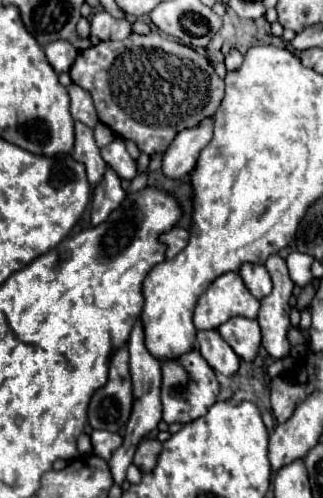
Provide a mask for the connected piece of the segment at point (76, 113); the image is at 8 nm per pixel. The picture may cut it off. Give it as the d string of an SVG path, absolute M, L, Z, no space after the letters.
M71 84L69 88L69 96L71 96L71 114L75 120L81 120L87 126L97 126L99 118L93 106L93 98L87 90L83 90L77 84Z

